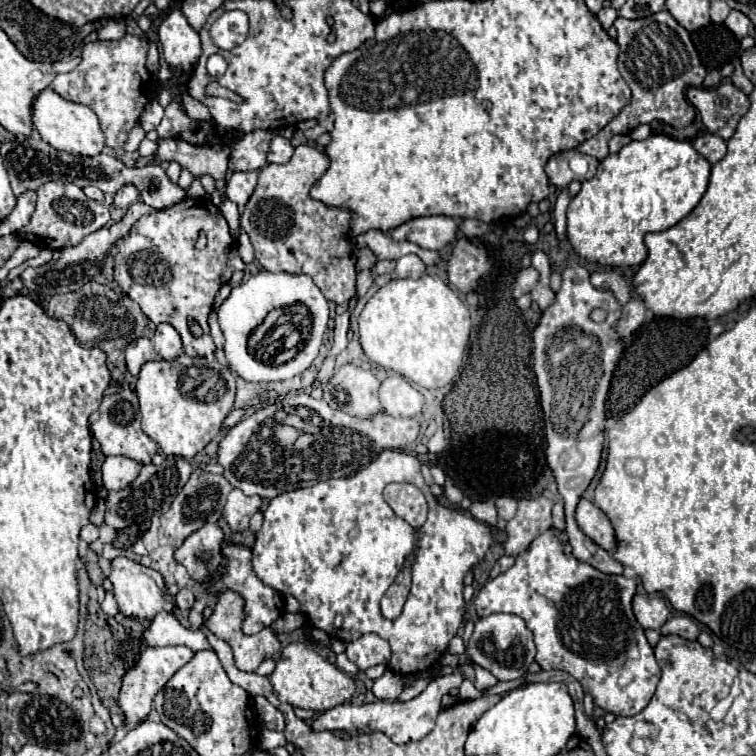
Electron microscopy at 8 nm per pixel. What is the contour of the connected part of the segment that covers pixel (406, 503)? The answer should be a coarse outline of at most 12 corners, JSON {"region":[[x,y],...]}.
{"region":[[390,483],[384,499],[414,529],[426,523],[426,499],[416,485]]}

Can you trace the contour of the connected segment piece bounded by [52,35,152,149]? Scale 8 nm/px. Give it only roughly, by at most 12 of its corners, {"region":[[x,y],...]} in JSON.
{"region":[[146,39],[90,41],[52,89],[116,149],[150,101]]}

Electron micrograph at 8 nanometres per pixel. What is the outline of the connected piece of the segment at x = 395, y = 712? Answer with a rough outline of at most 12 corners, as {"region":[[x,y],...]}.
{"region":[[462,673],[404,703],[338,705],[312,731],[378,729],[394,743],[426,737]]}

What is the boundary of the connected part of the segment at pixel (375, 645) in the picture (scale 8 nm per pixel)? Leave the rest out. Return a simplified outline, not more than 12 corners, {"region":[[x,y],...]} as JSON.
{"region":[[370,633],[346,645],[362,671],[390,661],[386,639]]}

